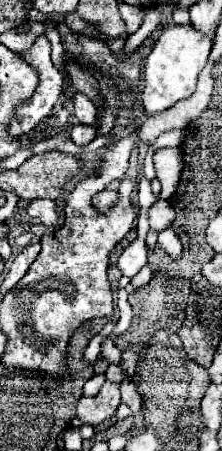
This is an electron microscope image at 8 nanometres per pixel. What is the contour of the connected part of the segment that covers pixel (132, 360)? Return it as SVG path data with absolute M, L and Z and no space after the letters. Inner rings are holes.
M132 350L122 352L122 362L120 362L120 368L124 370L124 374L126 374L126 376L132 376L132 374L134 374L136 360L138 360L138 356L136 356Z

